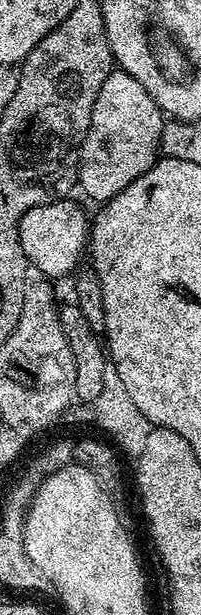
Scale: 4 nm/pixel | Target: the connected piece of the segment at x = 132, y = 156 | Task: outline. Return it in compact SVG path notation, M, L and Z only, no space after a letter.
M120 69L110 71L107 81L103 81L103 89L99 89L99 97L95 97L91 121L81 138L77 165L79 191L100 205L127 189L135 177L147 173L157 162L161 130L166 122L166 116L159 105L155 105L151 93L147 93L135 77Z

